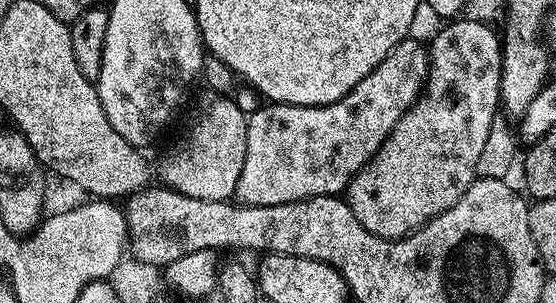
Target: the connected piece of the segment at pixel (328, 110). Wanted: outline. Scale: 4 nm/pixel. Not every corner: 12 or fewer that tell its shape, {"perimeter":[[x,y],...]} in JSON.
{"perimeter":[[407,37],[323,107],[250,111],[234,195],[341,196],[414,106]]}

